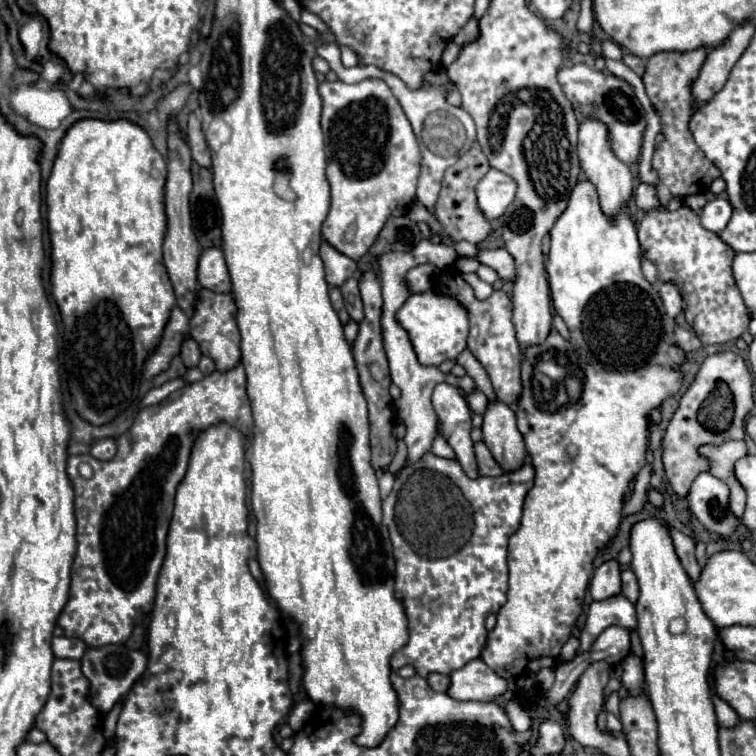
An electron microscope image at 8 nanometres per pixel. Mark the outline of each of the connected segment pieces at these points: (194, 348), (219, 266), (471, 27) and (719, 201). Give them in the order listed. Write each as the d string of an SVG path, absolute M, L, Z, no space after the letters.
M188 338L184 344L182 344L182 352L180 352L180 356L182 356L182 362L184 362L184 366L186 368L196 368L198 366L198 360L200 360L200 348L198 348L198 344L192 340L192 338Z
M208 248L202 252L198 266L198 282L200 286L212 292L224 292L224 294L232 292L232 282L220 248Z
M472 18L472 20L458 32L458 36L456 36L452 42L456 42L458 46L464 46L464 44L468 44L468 42L474 42L476 38L478 38L478 20Z
M716 196L714 200L708 200L706 206L702 208L700 222L702 222L702 226L706 230L712 230L712 232L718 234L718 232L722 232L726 228L730 216L732 216L730 202L726 198L722 198L722 196Z

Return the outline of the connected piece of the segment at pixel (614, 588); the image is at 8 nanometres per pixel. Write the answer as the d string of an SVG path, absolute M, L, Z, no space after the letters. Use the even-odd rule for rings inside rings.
M616 560L604 562L590 582L590 596L592 600L612 598L612 594L620 594L620 568Z

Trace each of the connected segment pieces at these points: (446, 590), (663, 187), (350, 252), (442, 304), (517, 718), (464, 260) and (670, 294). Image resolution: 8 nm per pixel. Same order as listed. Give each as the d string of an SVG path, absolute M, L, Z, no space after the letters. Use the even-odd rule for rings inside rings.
M428 452L420 462L404 466L398 474L396 474L396 482L394 482L394 490L390 492L390 496L382 502L384 508L384 524L390 530L390 538L394 544L394 558L396 558L396 596L402 598L404 606L406 606L406 616L408 616L408 630L410 630L410 640L408 644L396 652L392 656L392 668L400 670L402 666L410 664L416 668L416 672L420 676L428 676L432 672L438 674L450 674L454 670L460 670L462 666L466 666L470 660L480 658L482 650L486 648L488 642L488 630L486 630L486 616L488 614L498 614L498 610L504 606L506 602L506 590L508 590L508 566L506 566L506 548L508 548L508 538L518 530L520 526L520 518L522 518L522 504L524 498L528 494L528 490L532 488L534 482L534 470L532 464L522 466L516 472L510 474L502 474L498 478L486 478L486 476L478 476L476 480L468 478L464 474L464 470L460 468L460 464L456 460L446 460L446 458L438 458L432 452Z
M698 48L692 52L684 52L684 54L660 52L646 60L646 72L642 74L646 94L652 102L652 106L658 110L658 116L662 122L664 142L660 142L654 150L652 168L658 172L656 190L658 190L658 198L664 206L668 206L668 202L672 198L686 198L690 194L706 192L708 186L712 184L712 180L720 178L720 170L704 156L704 152L696 146L696 142L688 130L688 122L690 122L690 116L694 110L690 88L692 88L692 82L700 74L706 54L708 54L706 48Z
M366 78L358 84L344 84L340 80L336 82L322 82L320 84L320 96L322 96L322 132L326 142L326 178L332 192L332 206L328 212L328 218L322 226L322 238L336 248L338 252L346 254L352 260L360 260L368 248L374 244L378 232L382 230L384 222L390 216L404 214L408 206L414 202L416 196L416 182L420 174L420 146L412 132L412 126L386 86L384 80L378 78ZM350 226L356 226L354 238L350 242L344 242L344 234Z
M434 290L412 294L398 310L396 320L408 332L412 348L422 366L440 366L444 360L456 360L456 356L466 348L468 314L450 296L442 296Z
M506 700L502 708L508 714L508 718L512 720L516 732L524 732L530 728L530 716L528 716L528 708L524 704L514 702L514 700Z
M459 257L456 260L456 267L461 273L475 273L479 266L479 261L473 257Z
M670 282L666 284L660 284L660 296L662 296L662 302L664 302L664 308L666 308L666 314L670 318L676 318L680 312L682 312L682 296L678 292L678 288Z

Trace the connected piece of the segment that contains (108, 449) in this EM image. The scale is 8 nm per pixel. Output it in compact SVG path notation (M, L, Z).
M106 438L106 440L94 442L92 448L90 448L90 454L98 460L112 460L114 454L116 454L116 440Z

